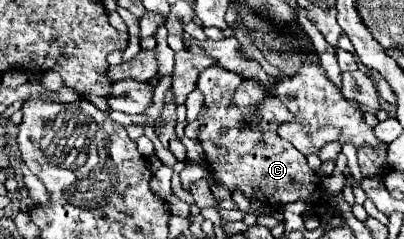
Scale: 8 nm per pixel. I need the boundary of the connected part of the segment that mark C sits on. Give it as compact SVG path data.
M221 66L205 68L199 74L197 88L205 96L205 112L201 116L199 126L199 142L205 150L207 168L213 172L215 180L227 190L233 192L235 188L239 188L247 198L257 198L261 202L273 204L273 208L275 204L283 206L287 202L307 200L319 188L319 178L309 168L307 158L277 134L279 124L291 120L293 114L285 110L279 98L271 96L259 104L263 120L249 122L239 112L239 108L231 104L231 98L241 82L241 76L229 70L221 70Z

